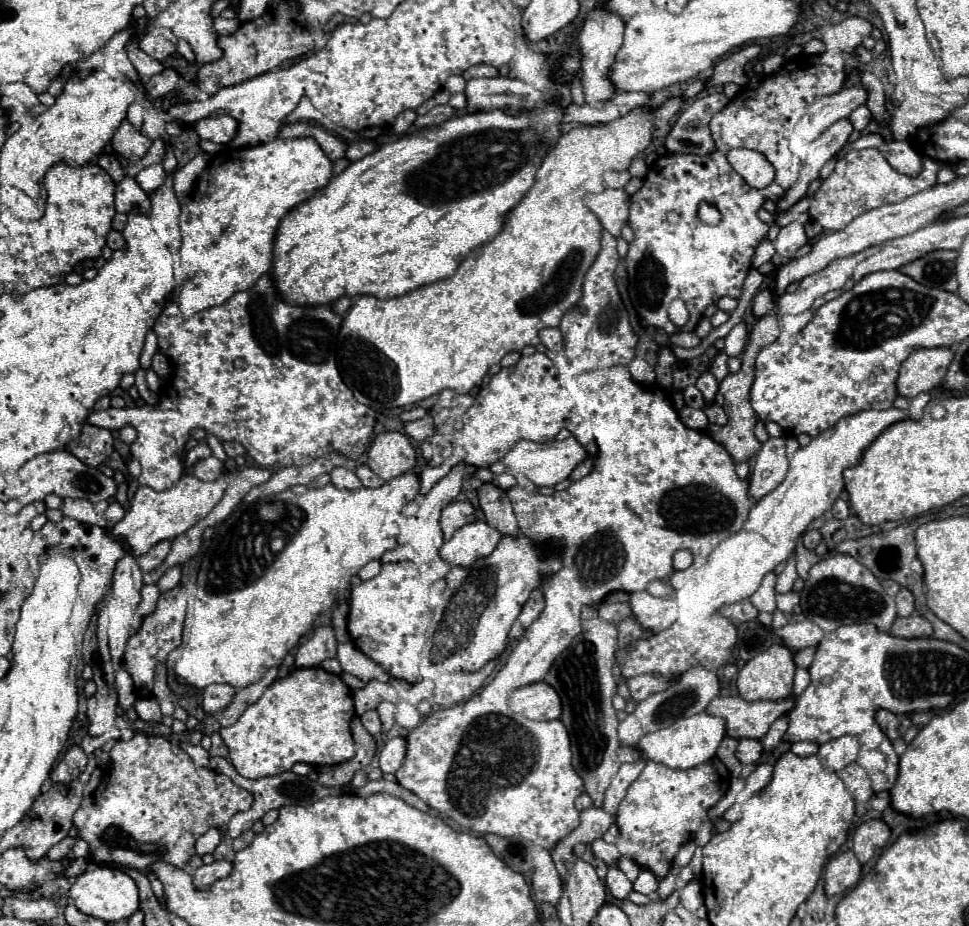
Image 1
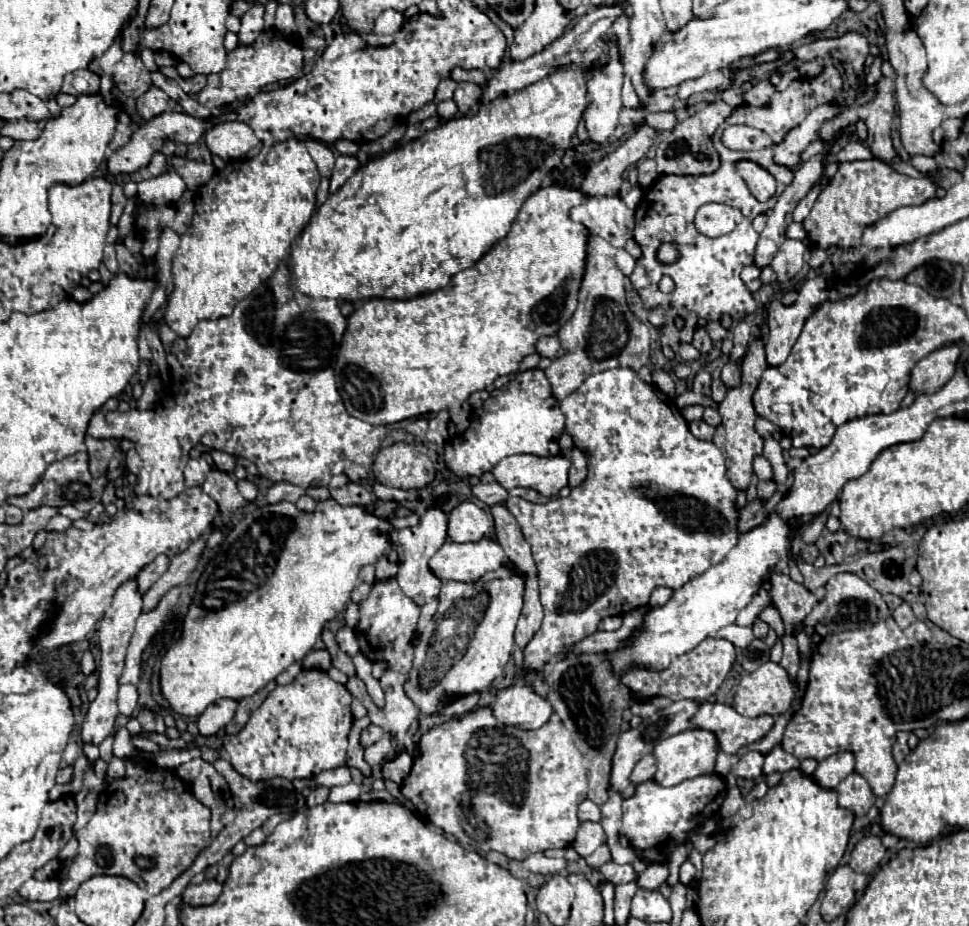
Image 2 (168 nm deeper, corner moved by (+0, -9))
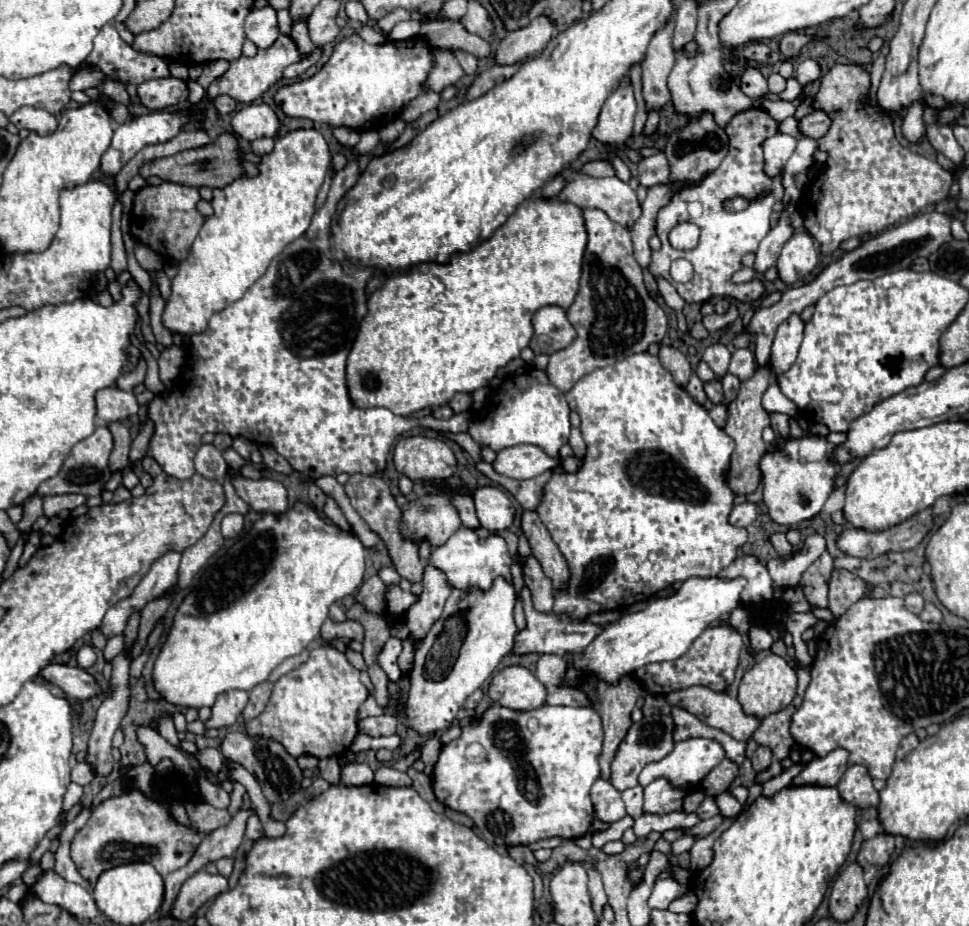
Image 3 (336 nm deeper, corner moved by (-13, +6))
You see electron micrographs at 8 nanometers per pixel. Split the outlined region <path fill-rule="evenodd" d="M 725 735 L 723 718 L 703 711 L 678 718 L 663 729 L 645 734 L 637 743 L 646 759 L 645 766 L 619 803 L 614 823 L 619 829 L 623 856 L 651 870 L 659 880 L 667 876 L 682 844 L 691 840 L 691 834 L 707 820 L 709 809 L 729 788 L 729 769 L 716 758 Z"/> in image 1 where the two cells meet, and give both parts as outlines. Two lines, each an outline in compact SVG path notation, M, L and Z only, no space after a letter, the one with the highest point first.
M707 711L699 712L693 716L678 718L669 726L645 734L639 739L637 747L644 759L658 762L668 768L688 769L704 764L716 757L717 749L726 735L726 725L723 718L708 714Z
M716 757L688 769L668 768L646 759L643 771L627 789L627 795L619 803L616 817L614 817L614 823L620 833L619 848L623 856L633 859L640 867L651 870L659 880L662 880L674 865L673 860L682 844L691 840L691 834L699 828L701 822L707 820L709 809L713 808L727 792L730 779L729 769Z

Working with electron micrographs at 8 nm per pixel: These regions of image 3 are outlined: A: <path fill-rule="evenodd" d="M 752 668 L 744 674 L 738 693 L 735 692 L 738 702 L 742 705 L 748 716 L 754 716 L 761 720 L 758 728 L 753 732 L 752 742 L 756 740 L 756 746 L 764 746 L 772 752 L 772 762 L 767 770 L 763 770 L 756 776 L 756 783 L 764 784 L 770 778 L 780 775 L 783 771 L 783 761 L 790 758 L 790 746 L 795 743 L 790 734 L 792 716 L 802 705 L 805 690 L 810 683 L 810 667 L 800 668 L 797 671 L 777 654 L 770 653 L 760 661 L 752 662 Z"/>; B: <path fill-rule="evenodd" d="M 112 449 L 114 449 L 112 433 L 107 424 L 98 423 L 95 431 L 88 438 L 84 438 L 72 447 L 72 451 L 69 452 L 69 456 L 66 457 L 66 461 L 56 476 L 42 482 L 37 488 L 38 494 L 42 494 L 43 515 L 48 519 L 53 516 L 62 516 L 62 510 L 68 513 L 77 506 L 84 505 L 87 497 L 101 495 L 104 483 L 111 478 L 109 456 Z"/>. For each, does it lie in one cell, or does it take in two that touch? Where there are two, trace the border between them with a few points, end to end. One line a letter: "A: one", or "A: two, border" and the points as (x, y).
A: two, border (797, 671), (795, 695), (790, 703), (782, 709), (770, 713), (761, 721)
B: two, border (86, 497), (81, 493), (73, 492), (45, 495), (42, 498)

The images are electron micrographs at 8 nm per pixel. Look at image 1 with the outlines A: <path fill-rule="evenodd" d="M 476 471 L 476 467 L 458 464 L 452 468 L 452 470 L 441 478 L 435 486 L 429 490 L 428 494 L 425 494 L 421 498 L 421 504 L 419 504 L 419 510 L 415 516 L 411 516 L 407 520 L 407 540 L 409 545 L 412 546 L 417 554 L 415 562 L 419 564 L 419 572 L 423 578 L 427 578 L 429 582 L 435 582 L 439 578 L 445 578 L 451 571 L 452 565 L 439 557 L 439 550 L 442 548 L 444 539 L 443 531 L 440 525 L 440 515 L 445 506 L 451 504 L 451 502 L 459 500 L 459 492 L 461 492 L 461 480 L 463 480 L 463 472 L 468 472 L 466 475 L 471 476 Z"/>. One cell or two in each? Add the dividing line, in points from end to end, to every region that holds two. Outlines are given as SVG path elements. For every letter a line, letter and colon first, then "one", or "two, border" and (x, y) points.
A: one

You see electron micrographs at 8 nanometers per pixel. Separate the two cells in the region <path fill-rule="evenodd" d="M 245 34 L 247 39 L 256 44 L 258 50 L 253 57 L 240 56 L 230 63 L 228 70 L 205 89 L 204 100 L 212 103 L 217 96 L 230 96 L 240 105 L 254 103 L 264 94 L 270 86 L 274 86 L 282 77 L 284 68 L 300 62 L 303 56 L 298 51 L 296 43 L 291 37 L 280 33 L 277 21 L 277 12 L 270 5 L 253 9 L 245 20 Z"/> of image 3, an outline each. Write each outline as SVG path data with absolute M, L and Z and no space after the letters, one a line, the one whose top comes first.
M270 5L253 9L245 20L245 34L258 49L272 46L280 37L276 10Z
M280 33L280 37L269 48L258 49L253 57L243 55L230 63L228 70L205 89L204 100L212 103L217 96L226 95L236 100L240 105L254 103L270 86L274 86L283 78L284 68L300 62L302 58L303 56L298 51L298 47L296 47L296 43L293 42L292 38Z

